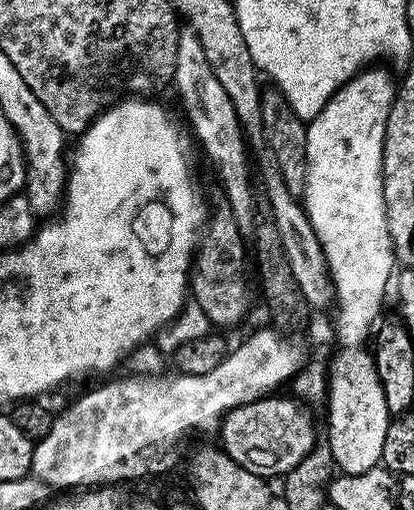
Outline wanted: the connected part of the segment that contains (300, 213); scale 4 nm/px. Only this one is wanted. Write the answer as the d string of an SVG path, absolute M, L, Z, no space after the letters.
M272 162L266 163L264 168L264 188L264 196L269 200L270 211L284 245L288 264L291 265L297 284L300 285L307 307L313 311L327 311L328 306L331 307L334 302L334 288L326 268L326 257L323 256L319 241L316 240L315 230L306 215L305 207L284 184L279 170Z

